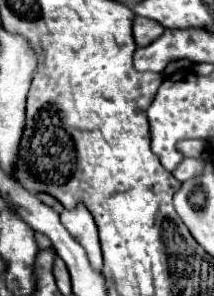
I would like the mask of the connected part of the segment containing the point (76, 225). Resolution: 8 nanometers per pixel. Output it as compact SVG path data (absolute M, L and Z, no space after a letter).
M78 205L72 211L62 211L60 213L60 223L68 229L70 235L74 235L74 239L84 247L92 269L102 269L102 255L100 255L100 241L98 241L98 229L96 223L90 215L90 211L86 211L84 205Z

